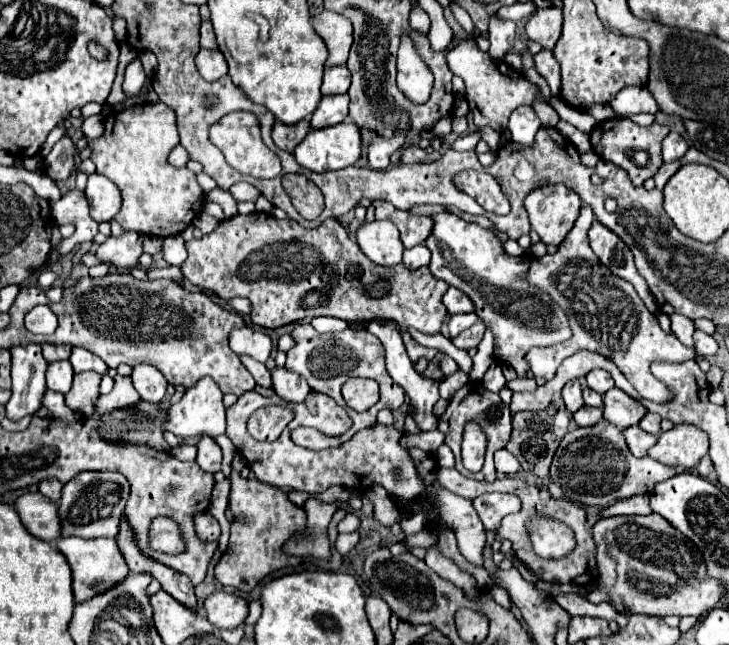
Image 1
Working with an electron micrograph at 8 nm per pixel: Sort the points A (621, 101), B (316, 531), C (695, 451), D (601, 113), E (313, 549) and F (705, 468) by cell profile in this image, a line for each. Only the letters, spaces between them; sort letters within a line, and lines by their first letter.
A
B E
C
D
F

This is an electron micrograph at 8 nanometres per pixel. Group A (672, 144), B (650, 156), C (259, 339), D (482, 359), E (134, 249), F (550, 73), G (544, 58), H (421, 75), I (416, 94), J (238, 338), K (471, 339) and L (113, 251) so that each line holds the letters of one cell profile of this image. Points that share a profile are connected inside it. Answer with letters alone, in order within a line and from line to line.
A
B
C J
D
E L
F G
H I
K

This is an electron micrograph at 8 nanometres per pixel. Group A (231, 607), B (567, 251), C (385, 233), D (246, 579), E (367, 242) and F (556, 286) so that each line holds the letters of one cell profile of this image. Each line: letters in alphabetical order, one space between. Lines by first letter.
A
B F
C E
D

